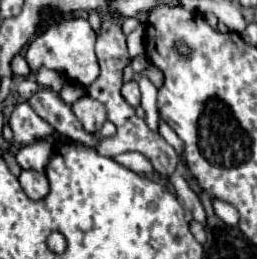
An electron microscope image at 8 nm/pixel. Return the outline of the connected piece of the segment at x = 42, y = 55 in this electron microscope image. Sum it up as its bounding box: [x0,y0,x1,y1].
[26,17,100,87]

